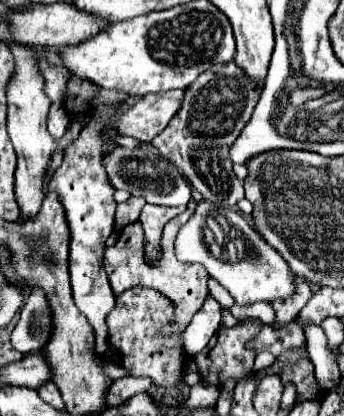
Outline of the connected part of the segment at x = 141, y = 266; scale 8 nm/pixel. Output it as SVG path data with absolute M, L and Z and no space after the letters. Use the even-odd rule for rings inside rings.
M131 196L127 202L117 204L117 214L115 214L115 230L121 232L119 240L115 242L115 246L105 250L105 258L103 258L103 266L105 272L109 276L111 288L115 294L121 294L133 286L147 286L147 288L155 288L161 290L163 294L167 294L167 298L173 300L173 304L177 306L177 314L175 314L175 326L167 326L163 330L163 334L175 334L187 328L187 324L191 322L193 314L201 308L205 296L207 296L207 270L201 264L183 264L177 260L175 256L174 242L175 236L179 229L191 218L192 212L187 209L187 212L175 216L164 227L162 234L162 255L161 260L157 264L147 264L147 260L143 258L143 228L139 221L141 210L147 202L143 198L135 198ZM129 224L129 226L127 226Z

